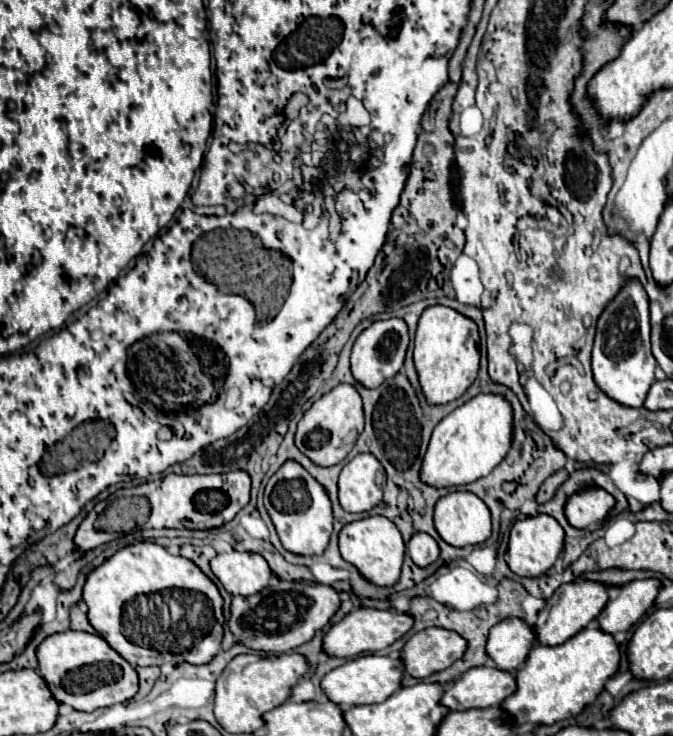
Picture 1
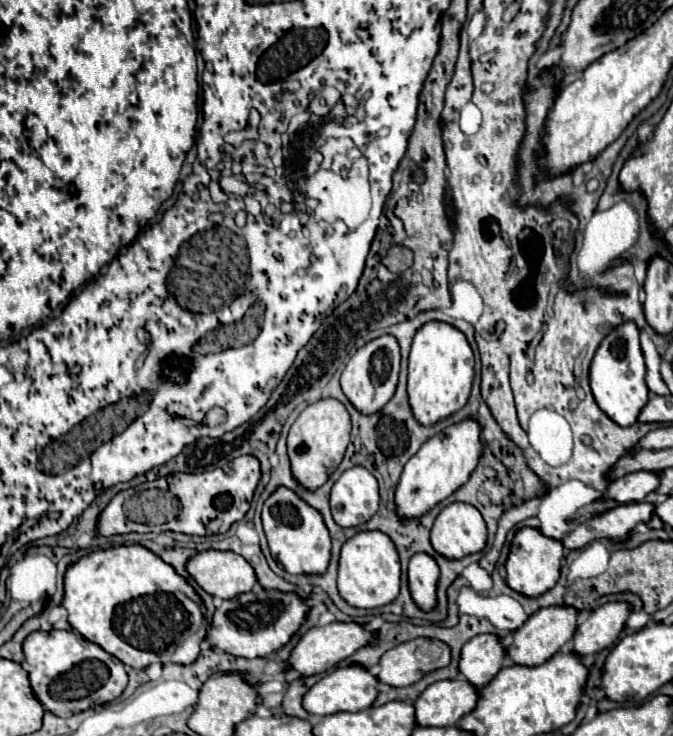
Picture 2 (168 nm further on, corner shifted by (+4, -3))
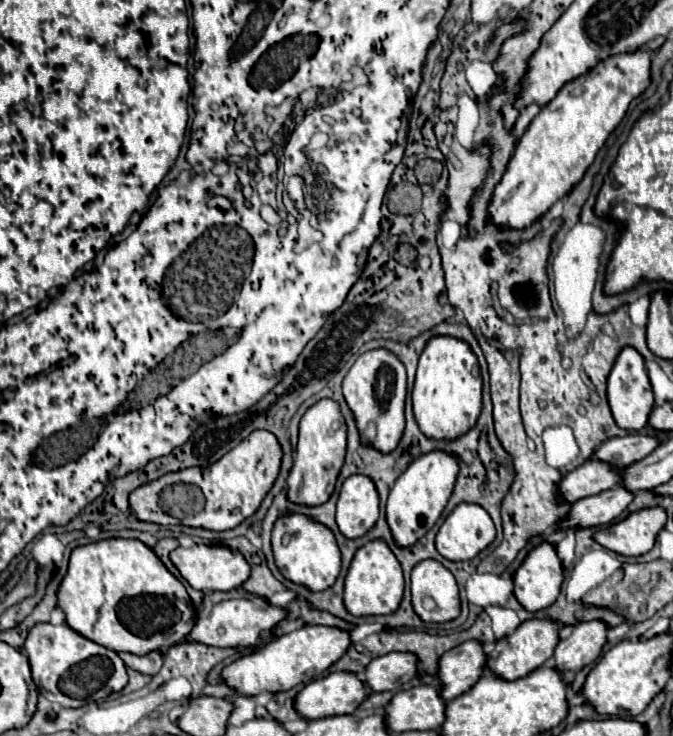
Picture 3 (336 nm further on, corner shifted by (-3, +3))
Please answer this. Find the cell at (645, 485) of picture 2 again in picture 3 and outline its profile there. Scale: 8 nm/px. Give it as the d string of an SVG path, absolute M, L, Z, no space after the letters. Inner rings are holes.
M614 486L600 494L582 498L572 504L572 510L566 520L560 522L560 528L578 528L578 526L606 526L618 518L628 504L634 500L634 494L628 494L624 486Z

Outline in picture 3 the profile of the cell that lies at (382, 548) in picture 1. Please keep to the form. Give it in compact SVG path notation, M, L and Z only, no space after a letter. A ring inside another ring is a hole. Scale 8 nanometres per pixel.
M378 538L356 550L344 584L344 604L350 614L354 616L390 614L398 608L402 600L402 592L404 592L404 576L400 570L400 562L392 554L388 542Z

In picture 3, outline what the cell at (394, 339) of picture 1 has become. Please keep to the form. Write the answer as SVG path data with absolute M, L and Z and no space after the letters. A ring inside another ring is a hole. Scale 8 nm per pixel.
M374 348L364 352L346 374L342 390L350 410L354 412L362 442L372 444L382 452L394 450L404 432L406 368L400 358L386 348Z

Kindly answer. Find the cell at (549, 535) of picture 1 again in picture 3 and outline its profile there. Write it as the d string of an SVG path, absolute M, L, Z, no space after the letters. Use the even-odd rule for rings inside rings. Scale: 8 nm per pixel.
M540 542L514 574L514 596L526 610L536 612L556 600L562 580L564 568L556 548L550 542Z

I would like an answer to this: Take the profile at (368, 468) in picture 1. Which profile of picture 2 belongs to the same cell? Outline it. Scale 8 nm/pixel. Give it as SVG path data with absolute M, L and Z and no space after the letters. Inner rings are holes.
M357 466L341 474L331 490L331 514L341 528L355 528L371 520L379 508L375 476Z

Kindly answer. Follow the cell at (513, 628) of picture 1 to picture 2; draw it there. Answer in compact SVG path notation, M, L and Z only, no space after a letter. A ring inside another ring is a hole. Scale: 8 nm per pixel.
M479 634L463 646L459 674L463 674L469 684L481 690L499 672L503 658L505 648L501 646L499 638L493 634Z

